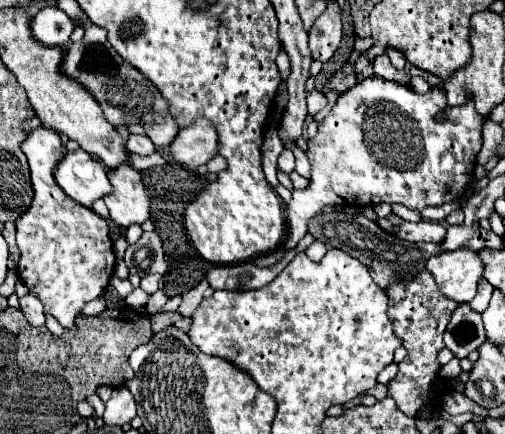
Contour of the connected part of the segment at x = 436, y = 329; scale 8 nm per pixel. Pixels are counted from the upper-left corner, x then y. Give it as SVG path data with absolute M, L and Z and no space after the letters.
M427 269L419 271L419 275L415 275L413 281L393 283L385 291L389 297L387 317L393 323L393 331L395 331L397 339L401 339L403 347L407 349L407 355L399 363L399 371L397 371L395 379L391 379L387 385L387 389L389 389L387 395L397 403L397 407L407 417L417 417L417 413L423 407L429 407L429 405L437 407L441 397L447 391L447 381L439 377L441 363L437 361L437 353L445 347L443 333L445 333L447 323L459 303L455 303L453 299L447 299L439 291L433 275Z

